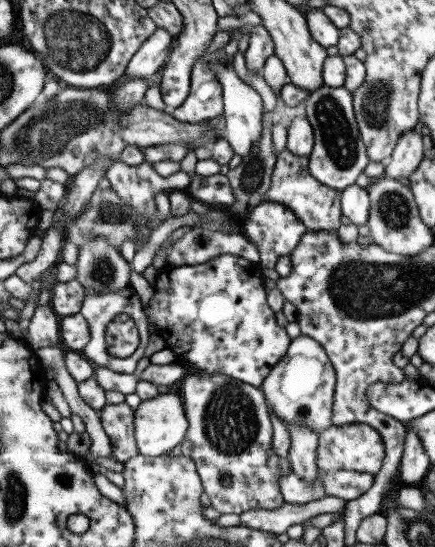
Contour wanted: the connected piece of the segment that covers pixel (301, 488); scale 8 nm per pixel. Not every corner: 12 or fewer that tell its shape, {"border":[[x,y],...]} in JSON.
{"border":[[317,468],[314,482],[294,472],[278,477],[282,502],[302,505],[324,497]]}

